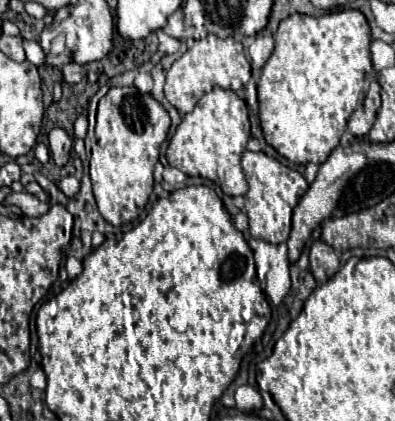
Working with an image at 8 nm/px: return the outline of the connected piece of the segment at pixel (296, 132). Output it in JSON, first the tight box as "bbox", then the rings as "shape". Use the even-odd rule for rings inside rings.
{"bbox":[258,9,370,163],"shape":[[[358,9],[332,11],[328,15],[312,17],[294,13],[280,21],[274,33],[276,47],[262,69],[258,81],[258,103],[260,103],[260,125],[266,143],[270,143],[282,157],[292,163],[324,163],[328,153],[340,143],[346,131],[348,117],[364,101],[368,91],[366,71],[370,71],[370,27]]]}

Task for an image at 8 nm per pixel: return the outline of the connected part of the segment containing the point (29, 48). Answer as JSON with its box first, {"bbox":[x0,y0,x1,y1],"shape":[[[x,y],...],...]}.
{"bbox":[23,39,46,67],"shape":[[[23,39],[23,47],[26,54],[26,59],[37,67],[40,67],[46,62],[46,53],[40,47],[37,41],[29,41]]]}

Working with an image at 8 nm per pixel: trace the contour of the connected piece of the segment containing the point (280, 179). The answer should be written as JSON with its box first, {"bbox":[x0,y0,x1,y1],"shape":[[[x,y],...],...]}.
{"bbox":[242,151,308,243],"shape":[[[246,151],[242,155],[242,169],[248,181],[248,193],[244,195],[246,201],[246,215],[248,215],[248,225],[250,225],[250,235],[256,239],[264,239],[268,243],[284,243],[290,235],[290,219],[292,219],[292,209],[300,201],[300,197],[306,193],[308,183],[306,179],[296,171],[274,157],[268,157],[266,153],[254,153]]]}

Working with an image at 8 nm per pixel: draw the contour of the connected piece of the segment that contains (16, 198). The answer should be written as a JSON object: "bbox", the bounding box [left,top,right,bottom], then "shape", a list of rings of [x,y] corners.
{"bbox":[2,193,50,217],"shape":[[[10,193],[2,205],[16,205],[22,209],[24,215],[28,217],[40,217],[48,211],[50,203],[44,201],[44,197],[36,197],[36,195],[28,195],[28,193]]]}

